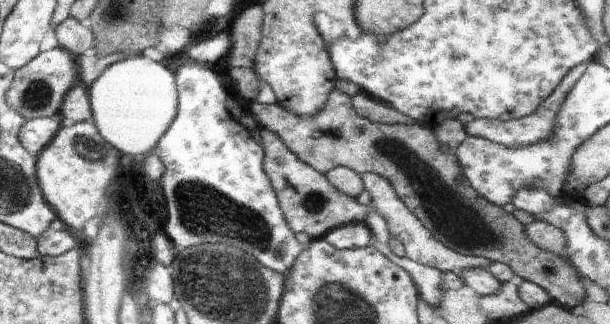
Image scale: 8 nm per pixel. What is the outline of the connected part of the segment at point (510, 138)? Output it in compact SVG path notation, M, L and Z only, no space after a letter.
M578 63L564 78L562 82L556 86L554 92L536 108L532 114L524 116L524 118L510 119L510 120L488 120L488 118L475 118L472 122L464 124L464 130L467 135L473 137L486 138L500 146L512 146L512 148L518 148L518 146L530 146L530 144L536 144L540 140L548 140L552 138L554 134L554 128L556 128L556 120L558 120L558 112L560 112L560 106L564 104L564 98L568 96L572 86L578 82L578 79L584 74L587 69L588 63Z

